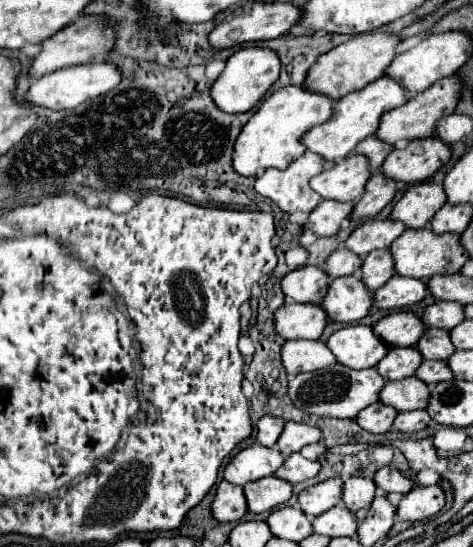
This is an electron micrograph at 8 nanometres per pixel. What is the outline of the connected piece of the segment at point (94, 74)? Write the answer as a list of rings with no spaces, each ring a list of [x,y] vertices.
[[[100,63],[100,65],[78,65],[78,67],[66,67],[62,71],[54,71],[44,75],[42,79],[32,81],[24,101],[28,105],[40,105],[52,111],[60,109],[74,109],[86,99],[94,99],[110,89],[114,89],[120,83],[120,71],[110,65],[110,63]]]

